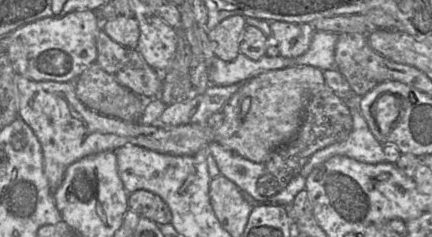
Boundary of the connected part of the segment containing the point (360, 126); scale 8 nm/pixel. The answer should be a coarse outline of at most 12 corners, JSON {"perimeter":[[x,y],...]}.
{"perimeter":[[357,95],[343,100],[353,118],[347,139],[315,152],[306,177],[335,155],[369,164],[386,162],[383,145],[360,111]]}

